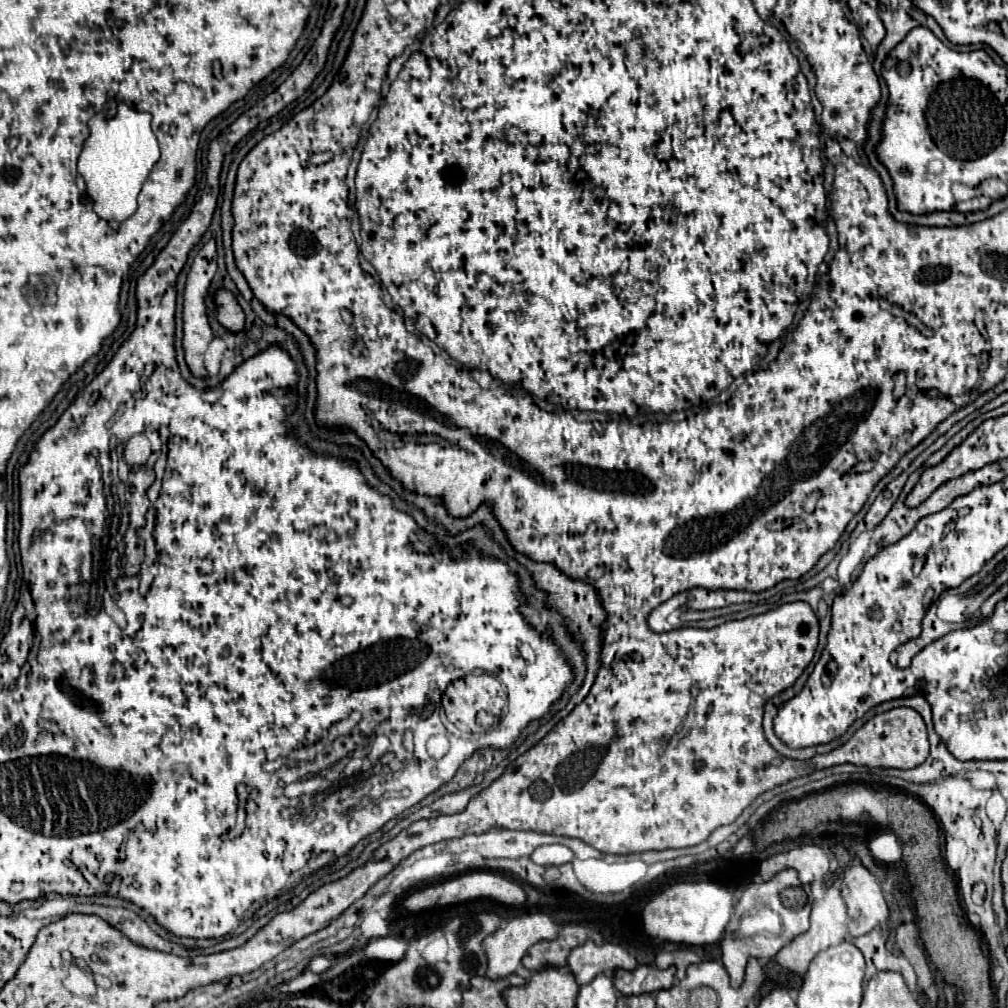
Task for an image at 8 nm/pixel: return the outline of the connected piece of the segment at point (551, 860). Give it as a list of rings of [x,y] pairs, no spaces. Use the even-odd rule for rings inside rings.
[[[543,845],[537,847],[529,859],[537,865],[563,865],[573,859],[573,853],[565,845]]]

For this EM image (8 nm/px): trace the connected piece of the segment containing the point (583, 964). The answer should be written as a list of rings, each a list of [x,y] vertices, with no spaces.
[[[587,941],[585,945],[579,945],[571,951],[567,965],[575,975],[577,983],[585,985],[603,971],[611,971],[611,969],[633,971],[633,967],[637,967],[637,961],[621,945],[605,943],[599,947],[593,941]]]

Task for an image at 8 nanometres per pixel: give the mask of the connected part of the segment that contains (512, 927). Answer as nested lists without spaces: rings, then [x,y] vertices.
[[[543,911],[526,912],[505,921],[501,929],[497,929],[493,935],[489,935],[483,943],[483,947],[487,951],[487,957],[489,957],[487,977],[489,979],[499,979],[499,977],[507,977],[507,975],[515,973],[515,969],[521,965],[521,959],[531,945],[535,945],[537,941],[543,941],[543,939],[557,939],[557,935],[559,935],[557,925],[551,916]]]

